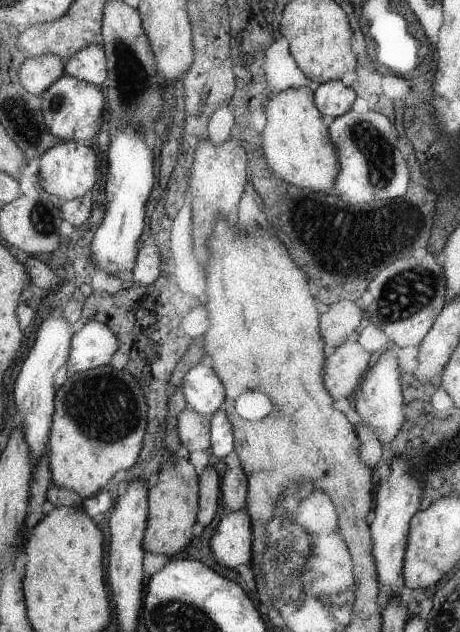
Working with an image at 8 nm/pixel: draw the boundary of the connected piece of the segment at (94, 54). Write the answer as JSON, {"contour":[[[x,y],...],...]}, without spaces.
{"contour":[[[92,44],[76,52],[65,63],[66,74],[91,84],[103,86],[103,82],[108,80],[107,74],[111,74],[107,72],[108,62],[105,62],[103,47]]]}

